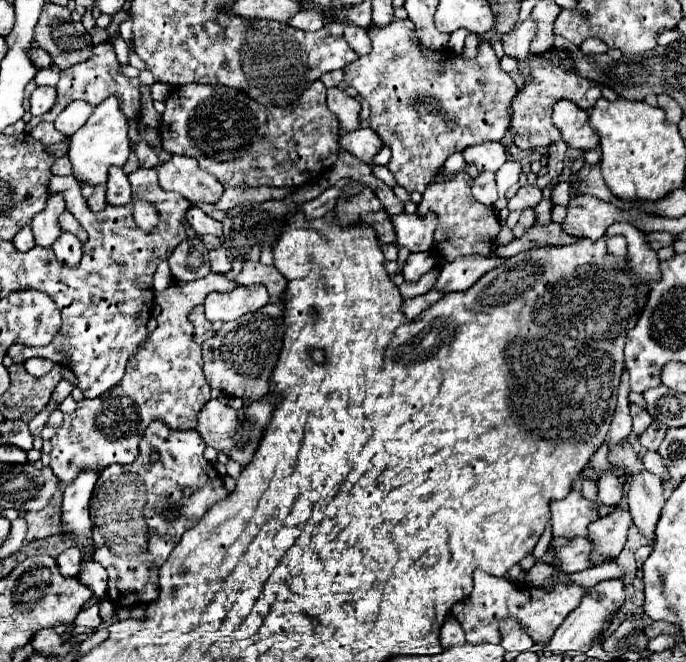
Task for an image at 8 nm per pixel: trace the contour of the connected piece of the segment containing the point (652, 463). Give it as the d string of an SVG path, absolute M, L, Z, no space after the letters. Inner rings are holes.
M648 451L648 453L644 455L644 467L646 467L650 473L658 475L660 479L666 479L666 475L668 475L668 471L666 471L666 465L662 463L662 457L660 457L658 453L652 453L652 451Z

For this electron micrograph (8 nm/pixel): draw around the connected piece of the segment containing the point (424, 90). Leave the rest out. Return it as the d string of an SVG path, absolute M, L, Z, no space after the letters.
M394 19L388 27L370 27L372 51L346 65L344 79L370 105L368 121L392 151L386 167L396 183L408 193L422 193L450 153L504 137L510 127L508 105L518 87L502 71L488 41L480 43L474 59L462 59L450 51L426 51L412 33L410 19Z

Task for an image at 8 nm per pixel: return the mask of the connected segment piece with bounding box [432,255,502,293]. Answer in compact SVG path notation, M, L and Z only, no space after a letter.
M466 255L458 257L450 263L438 267L438 279L432 289L448 293L448 291L466 291L472 287L486 271L498 267L502 263L500 257L482 257L482 255Z

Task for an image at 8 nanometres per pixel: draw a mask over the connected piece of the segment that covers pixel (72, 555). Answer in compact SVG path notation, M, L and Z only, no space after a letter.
M70 547L56 557L56 563L64 577L77 577L82 563L82 551L78 547Z

